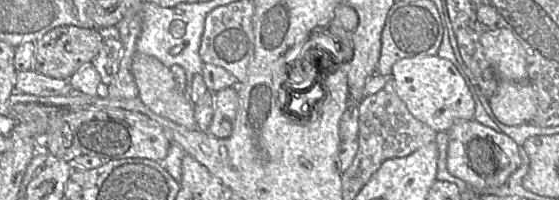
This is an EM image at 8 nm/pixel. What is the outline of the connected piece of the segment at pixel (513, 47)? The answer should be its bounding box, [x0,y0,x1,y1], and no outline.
[480,28,537,126]

